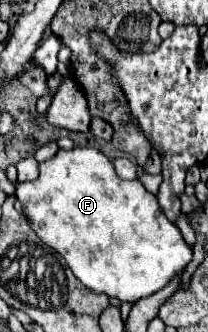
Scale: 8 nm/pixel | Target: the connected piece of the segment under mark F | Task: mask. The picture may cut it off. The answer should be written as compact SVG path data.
M96 148L58 150L54 158L40 164L40 176L34 182L18 184L16 198L38 238L60 252L74 276L98 294L102 292L122 302L136 302L162 290L192 258L192 250L184 242L180 230L164 216L156 196L150 194L140 180L120 180L112 162Z

